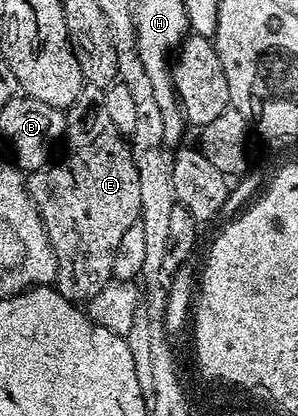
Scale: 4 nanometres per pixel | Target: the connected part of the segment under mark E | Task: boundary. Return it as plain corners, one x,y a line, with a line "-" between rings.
84,85
75,103
67,107
65,113
67,116
67,133
65,135
65,147
67,146
67,151
64,152
63,159
61,159
60,162
58,162
58,160
52,161
39,170
30,171
30,173
26,175
25,185
29,196
35,201
35,206
38,208
39,215
43,221
43,227
47,229
51,247
57,256
57,272
55,273
55,281
53,283
54,289
58,290
61,296
65,296
65,300
76,304
86,304
91,297
95,296
97,292
101,292
101,290
112,281
113,275
111,269
113,268
113,256
121,244
121,236
125,236
125,231
129,228
133,228
140,221
140,181
138,180
137,167
131,155
130,141
128,141
124,134
117,132
117,127
114,126
112,118
109,117
109,111
105,108
104,87

